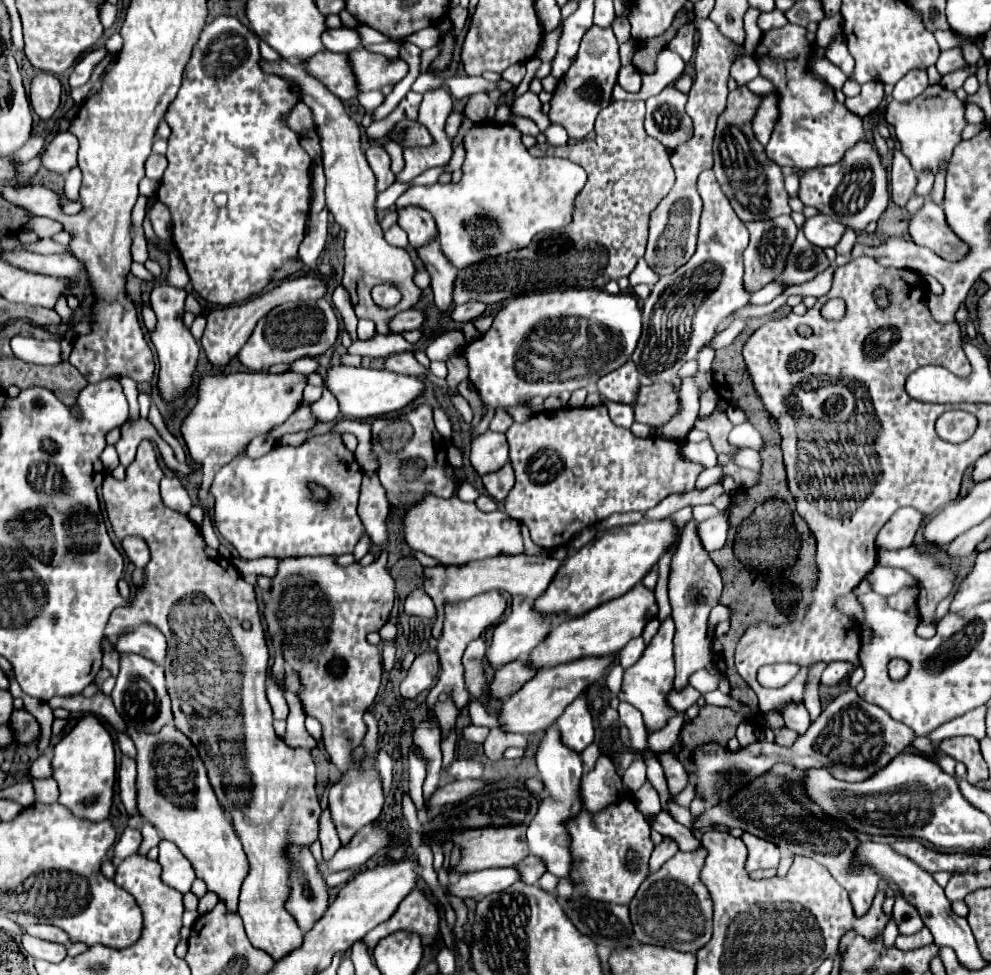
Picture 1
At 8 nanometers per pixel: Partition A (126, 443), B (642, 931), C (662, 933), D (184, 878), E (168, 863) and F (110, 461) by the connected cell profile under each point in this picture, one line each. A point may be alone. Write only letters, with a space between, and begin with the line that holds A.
A
B C
D E
F

